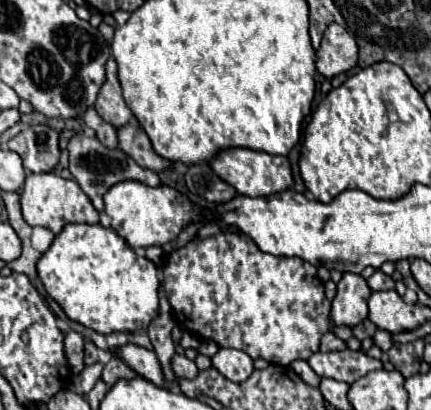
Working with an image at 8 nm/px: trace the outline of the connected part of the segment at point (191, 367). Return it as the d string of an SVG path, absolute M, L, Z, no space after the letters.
M175 355L171 365L173 365L173 371L179 379L195 379L199 375L199 369L197 369L195 361L187 359L185 355Z

